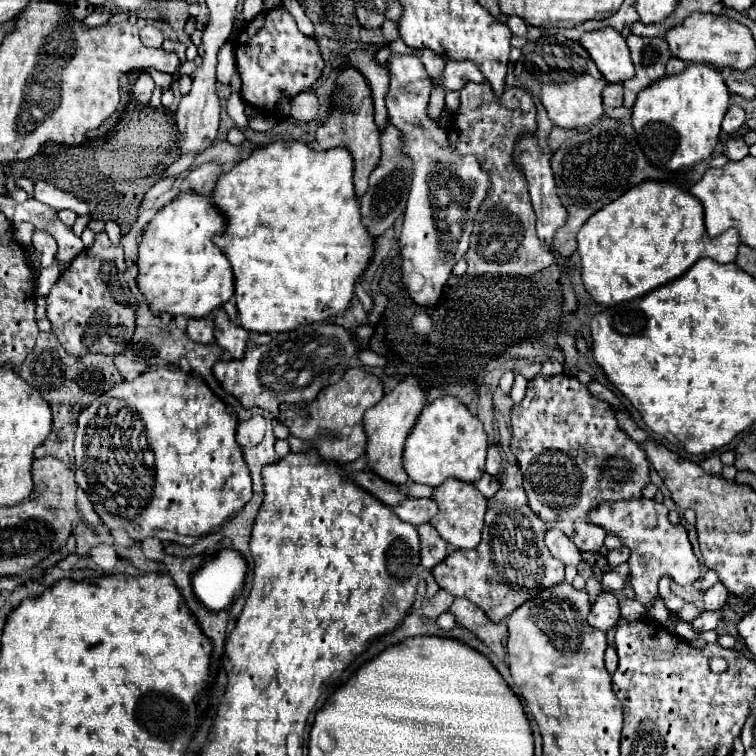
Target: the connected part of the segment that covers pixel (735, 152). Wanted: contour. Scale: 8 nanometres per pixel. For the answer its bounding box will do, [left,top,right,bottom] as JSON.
[722,139,748,161]

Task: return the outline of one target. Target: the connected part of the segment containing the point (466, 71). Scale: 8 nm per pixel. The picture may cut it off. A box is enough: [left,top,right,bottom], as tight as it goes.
[442,61,484,91]

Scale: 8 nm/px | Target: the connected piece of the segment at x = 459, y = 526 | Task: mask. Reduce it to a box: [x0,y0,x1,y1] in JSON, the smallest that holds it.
[430,479,488,549]

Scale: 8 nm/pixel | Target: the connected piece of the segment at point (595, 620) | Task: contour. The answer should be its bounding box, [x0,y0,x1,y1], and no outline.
[588,593,620,633]

